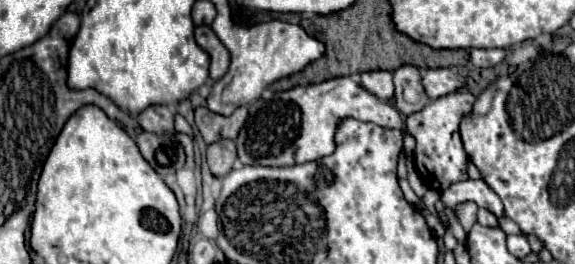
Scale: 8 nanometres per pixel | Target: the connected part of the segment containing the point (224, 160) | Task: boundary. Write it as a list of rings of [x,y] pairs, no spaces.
[[[220,139],[212,145],[208,145],[206,149],[206,159],[208,159],[208,165],[210,165],[210,171],[216,175],[216,177],[224,177],[234,161],[236,161],[236,145],[232,139]]]

